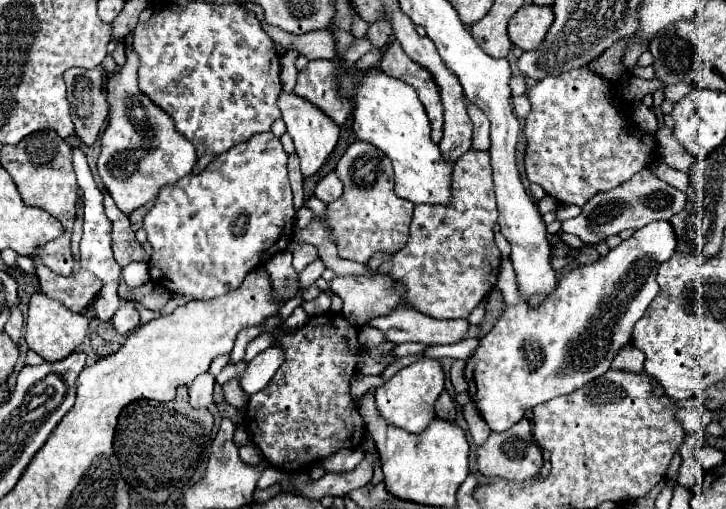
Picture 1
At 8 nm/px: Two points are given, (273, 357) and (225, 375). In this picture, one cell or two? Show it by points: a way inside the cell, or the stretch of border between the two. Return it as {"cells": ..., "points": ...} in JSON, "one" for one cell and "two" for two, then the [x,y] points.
{"cells":"two","points":[[239,380],[242,378],[242,375],[244,374],[244,369],[246,368],[247,362]]}

